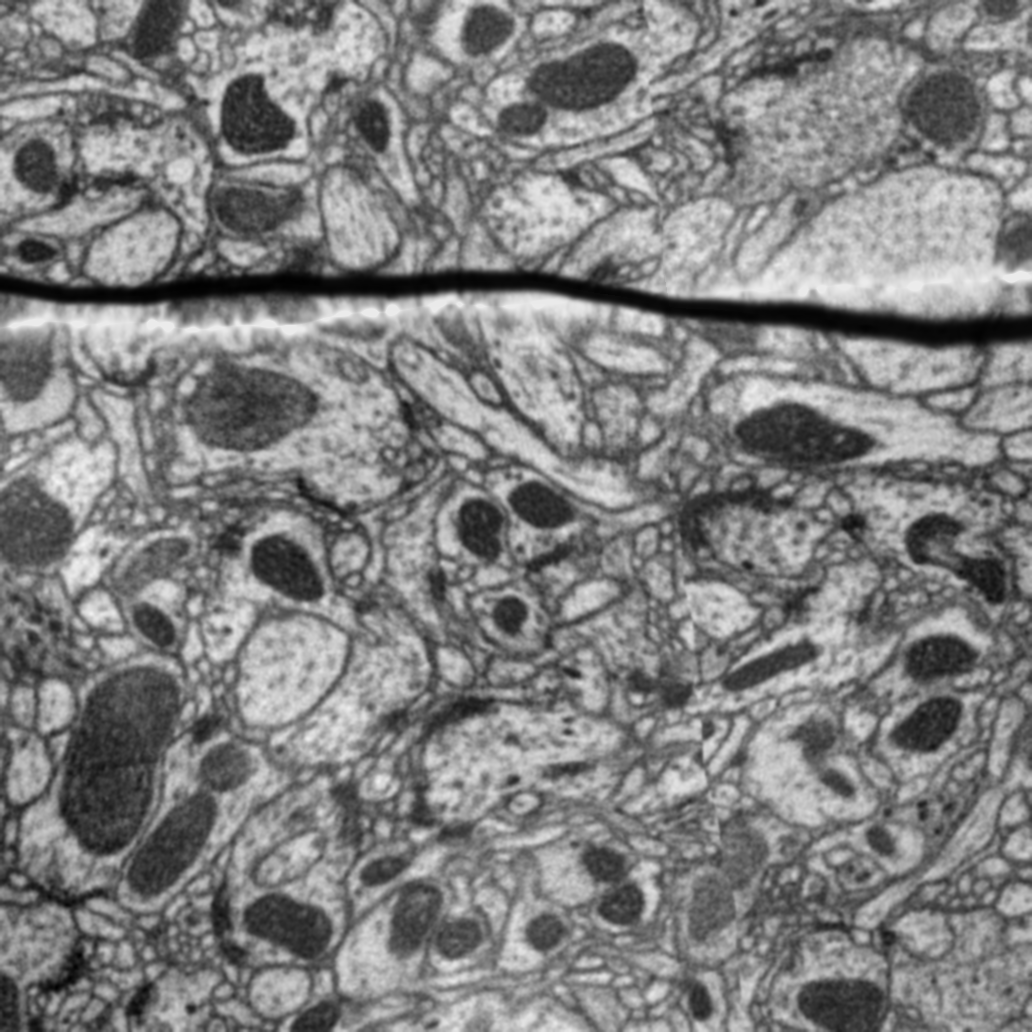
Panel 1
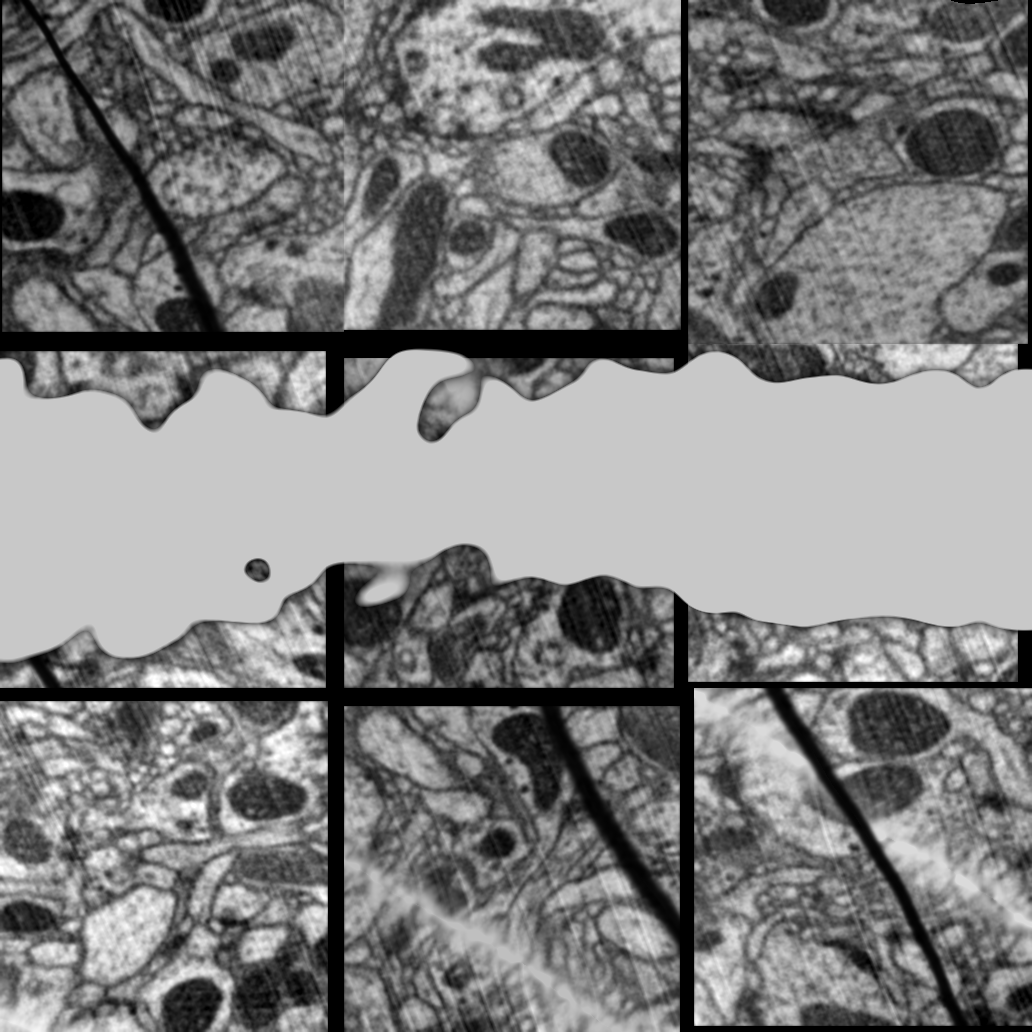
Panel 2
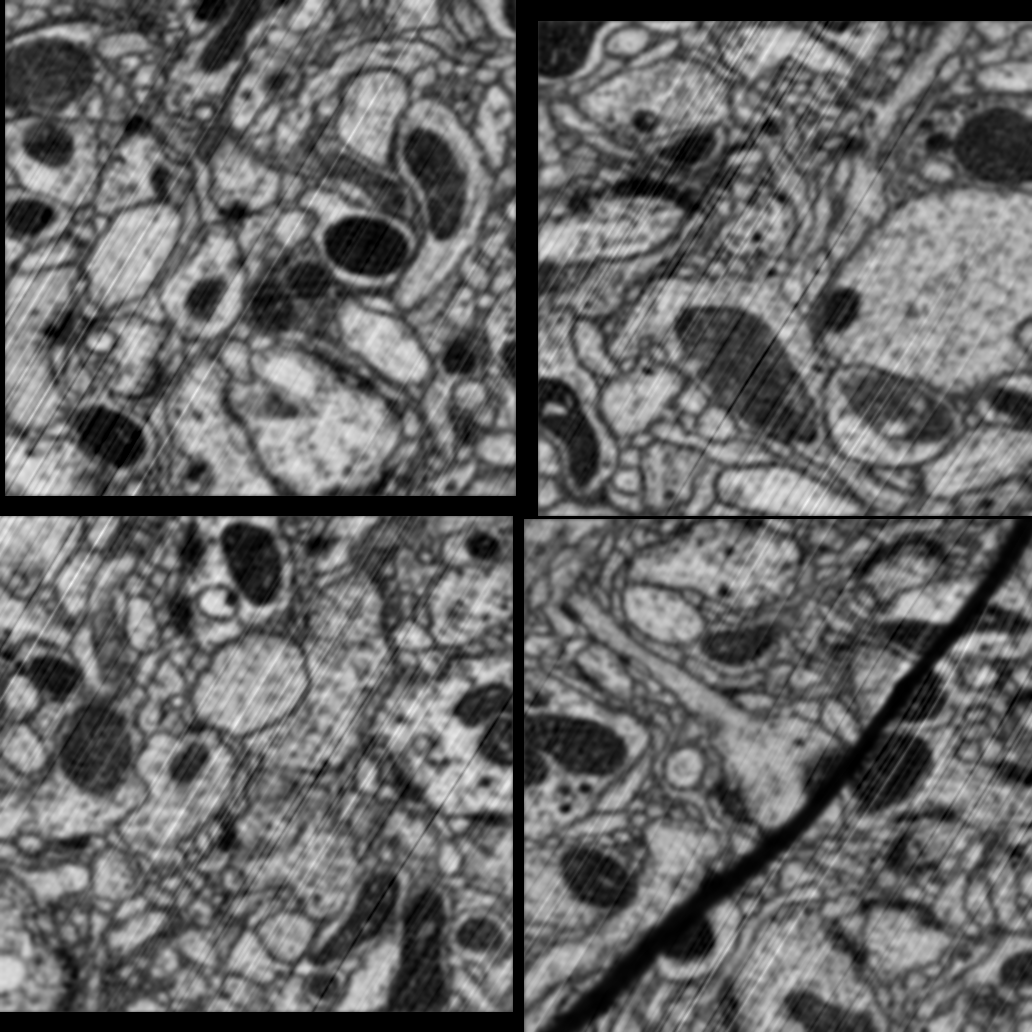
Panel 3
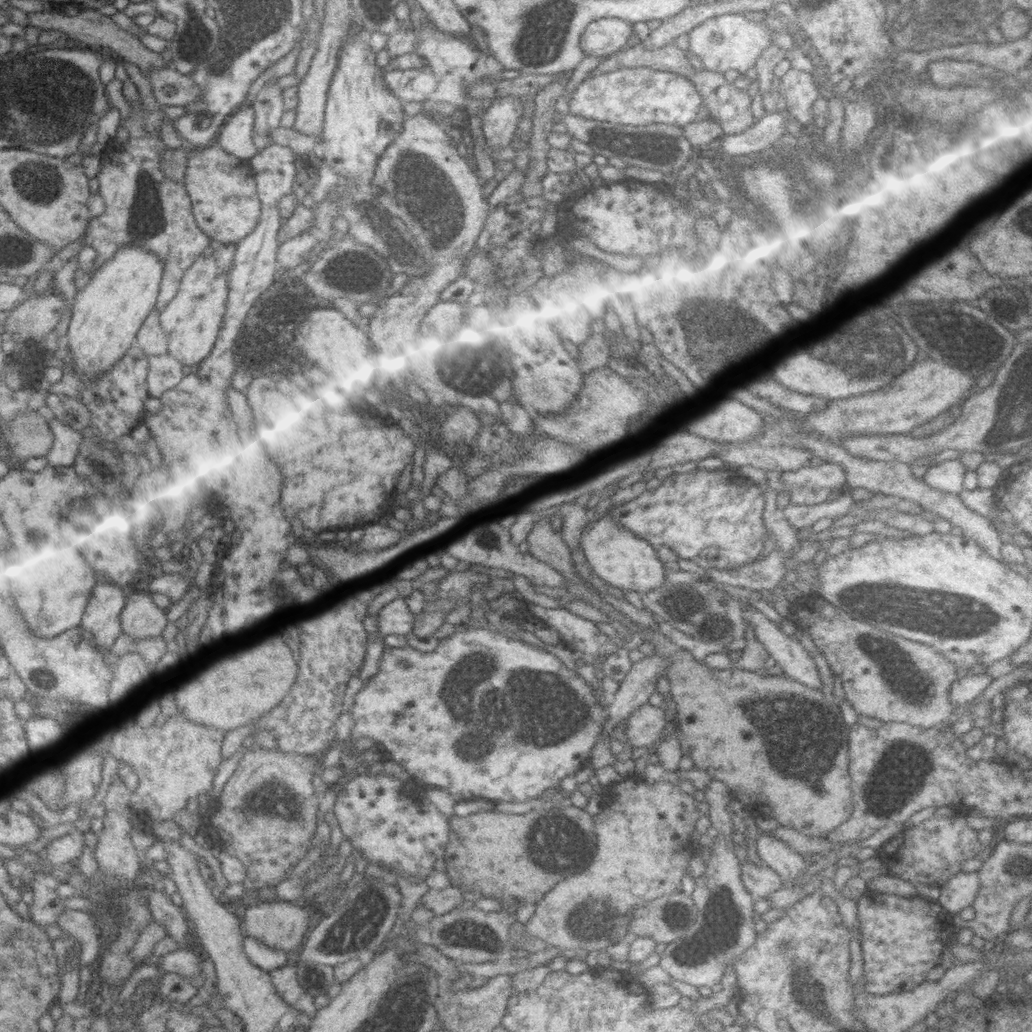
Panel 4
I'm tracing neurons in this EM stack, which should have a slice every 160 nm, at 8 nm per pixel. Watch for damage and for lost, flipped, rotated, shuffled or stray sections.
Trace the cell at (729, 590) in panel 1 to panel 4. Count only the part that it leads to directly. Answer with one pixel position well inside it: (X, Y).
(616, 555)

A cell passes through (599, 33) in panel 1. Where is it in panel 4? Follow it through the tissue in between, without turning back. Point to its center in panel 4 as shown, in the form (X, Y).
(641, 95)

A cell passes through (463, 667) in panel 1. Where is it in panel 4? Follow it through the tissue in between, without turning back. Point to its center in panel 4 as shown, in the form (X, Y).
(395, 618)

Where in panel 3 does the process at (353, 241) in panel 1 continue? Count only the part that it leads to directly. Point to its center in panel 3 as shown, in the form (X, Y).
(375, 101)

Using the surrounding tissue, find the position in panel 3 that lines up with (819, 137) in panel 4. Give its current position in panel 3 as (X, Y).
(844, 141)

